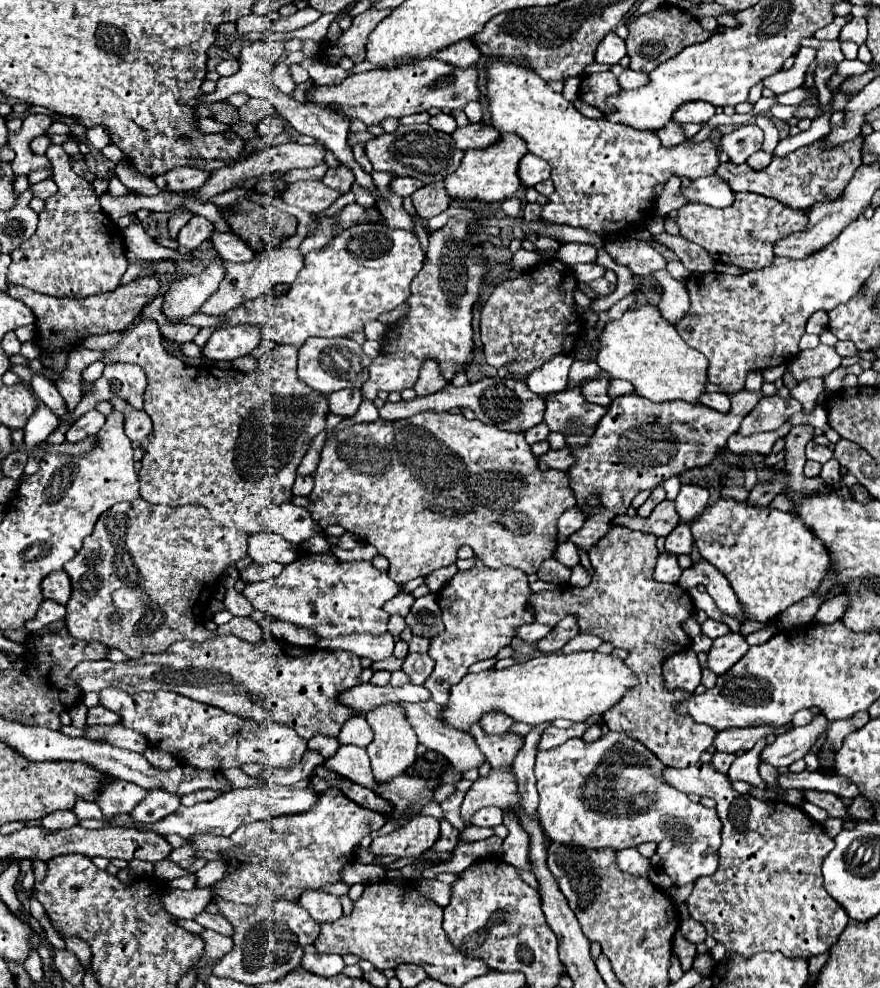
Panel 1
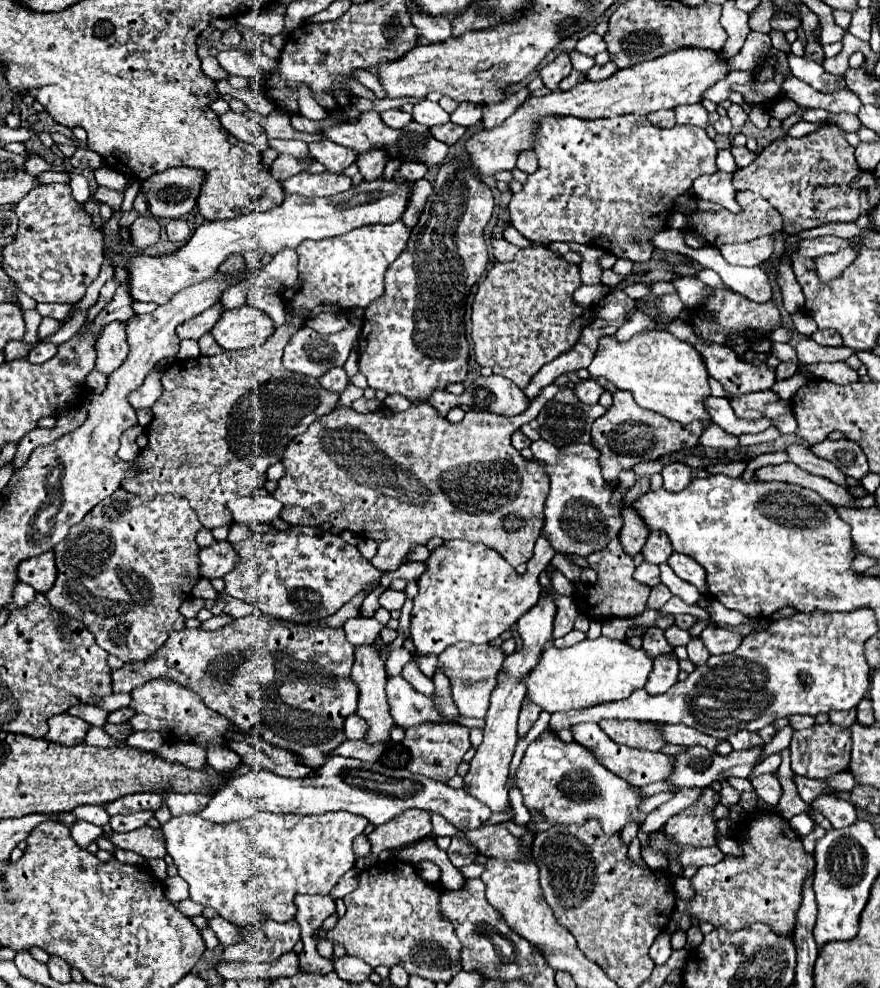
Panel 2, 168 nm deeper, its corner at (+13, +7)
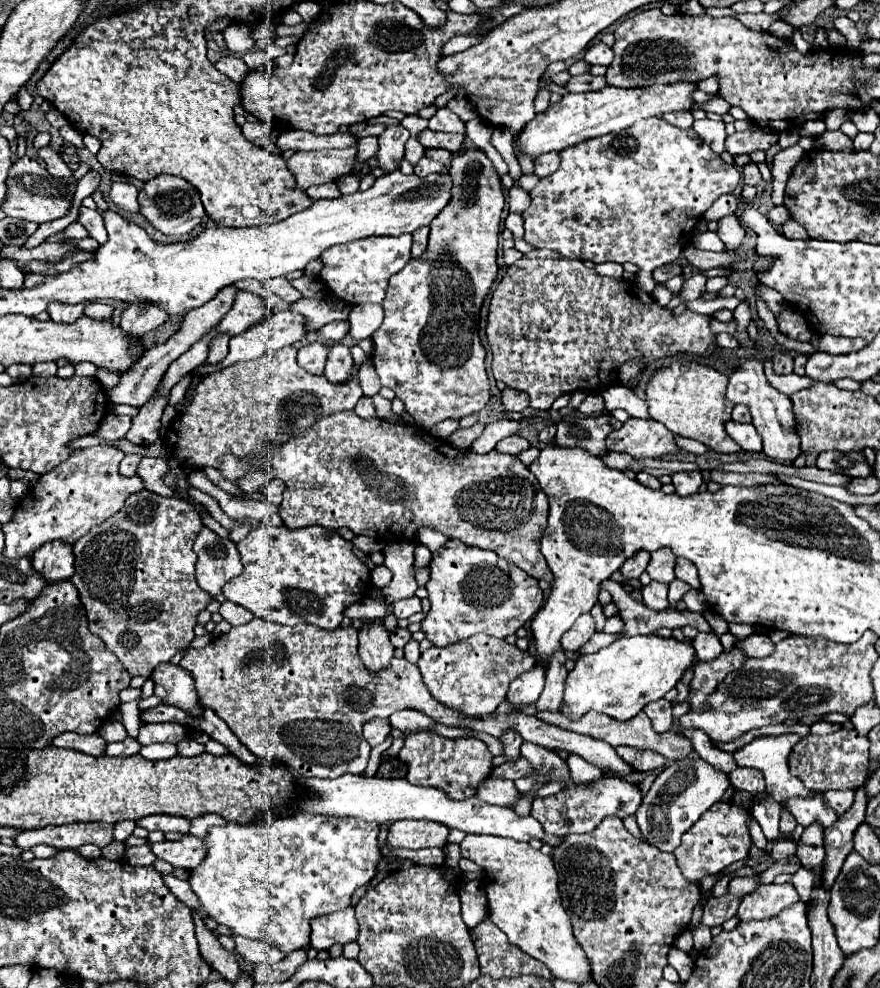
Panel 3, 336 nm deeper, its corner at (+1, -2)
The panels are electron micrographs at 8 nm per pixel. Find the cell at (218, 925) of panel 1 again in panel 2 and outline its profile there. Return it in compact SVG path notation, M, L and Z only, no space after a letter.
M215 916L215 918L207 920L207 926L217 934L217 938L221 940L221 944L223 944L223 946L235 944L235 942L239 942L239 940L241 940L237 926L229 924L229 922L227 922L225 918L221 918L221 916Z

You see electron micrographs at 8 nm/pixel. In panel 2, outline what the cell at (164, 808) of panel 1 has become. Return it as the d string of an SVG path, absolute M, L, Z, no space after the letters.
M151 810L135 812L135 814L123 814L123 816L112 816L109 825L114 832L129 832L141 828L154 817Z

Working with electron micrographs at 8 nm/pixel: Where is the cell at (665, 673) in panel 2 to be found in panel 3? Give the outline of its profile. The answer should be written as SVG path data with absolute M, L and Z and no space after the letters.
M659 699L659 701L651 703L651 705L647 705L643 711L651 719L653 729L657 733L665 733L665 731L671 731L671 723L673 723L671 709L673 709L673 705L667 699Z

